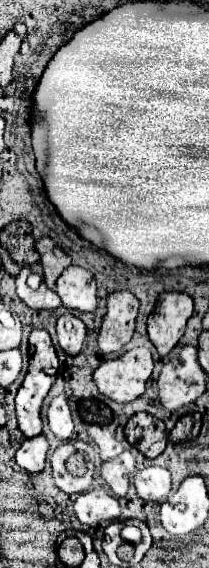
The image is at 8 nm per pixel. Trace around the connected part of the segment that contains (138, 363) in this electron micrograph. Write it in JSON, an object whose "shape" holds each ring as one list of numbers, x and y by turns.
{"shape":[[135,347,117,359,101,363,99,369,95,369,93,379,105,397,117,403,129,403,143,395,153,367,155,361,151,351]]}

